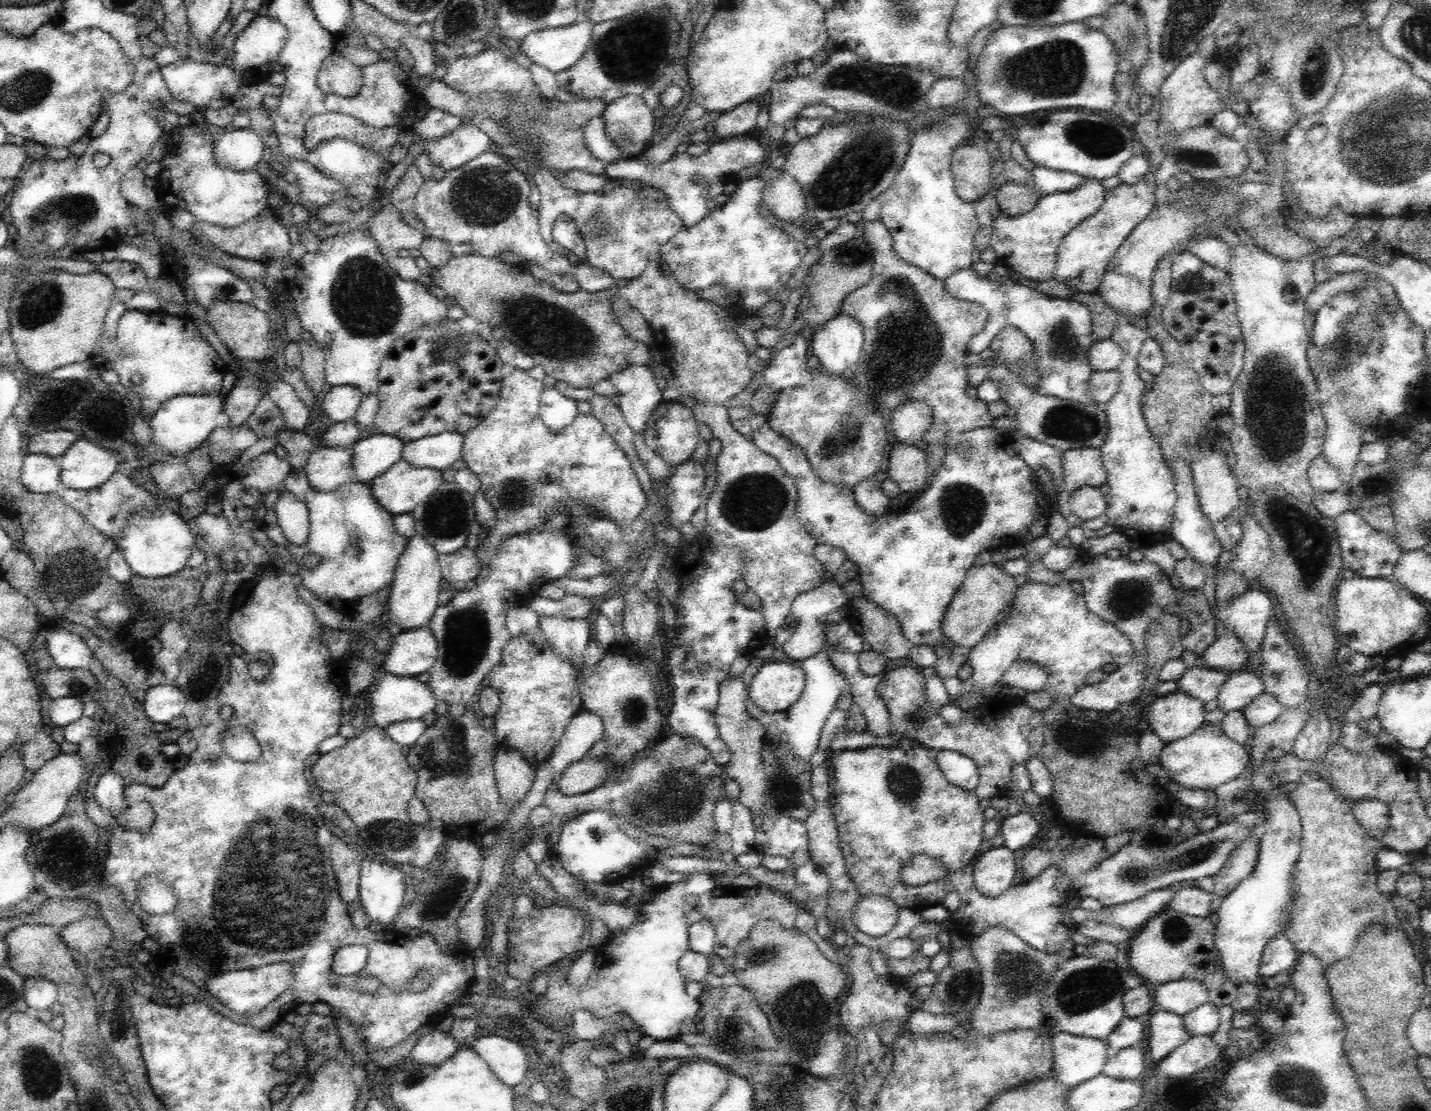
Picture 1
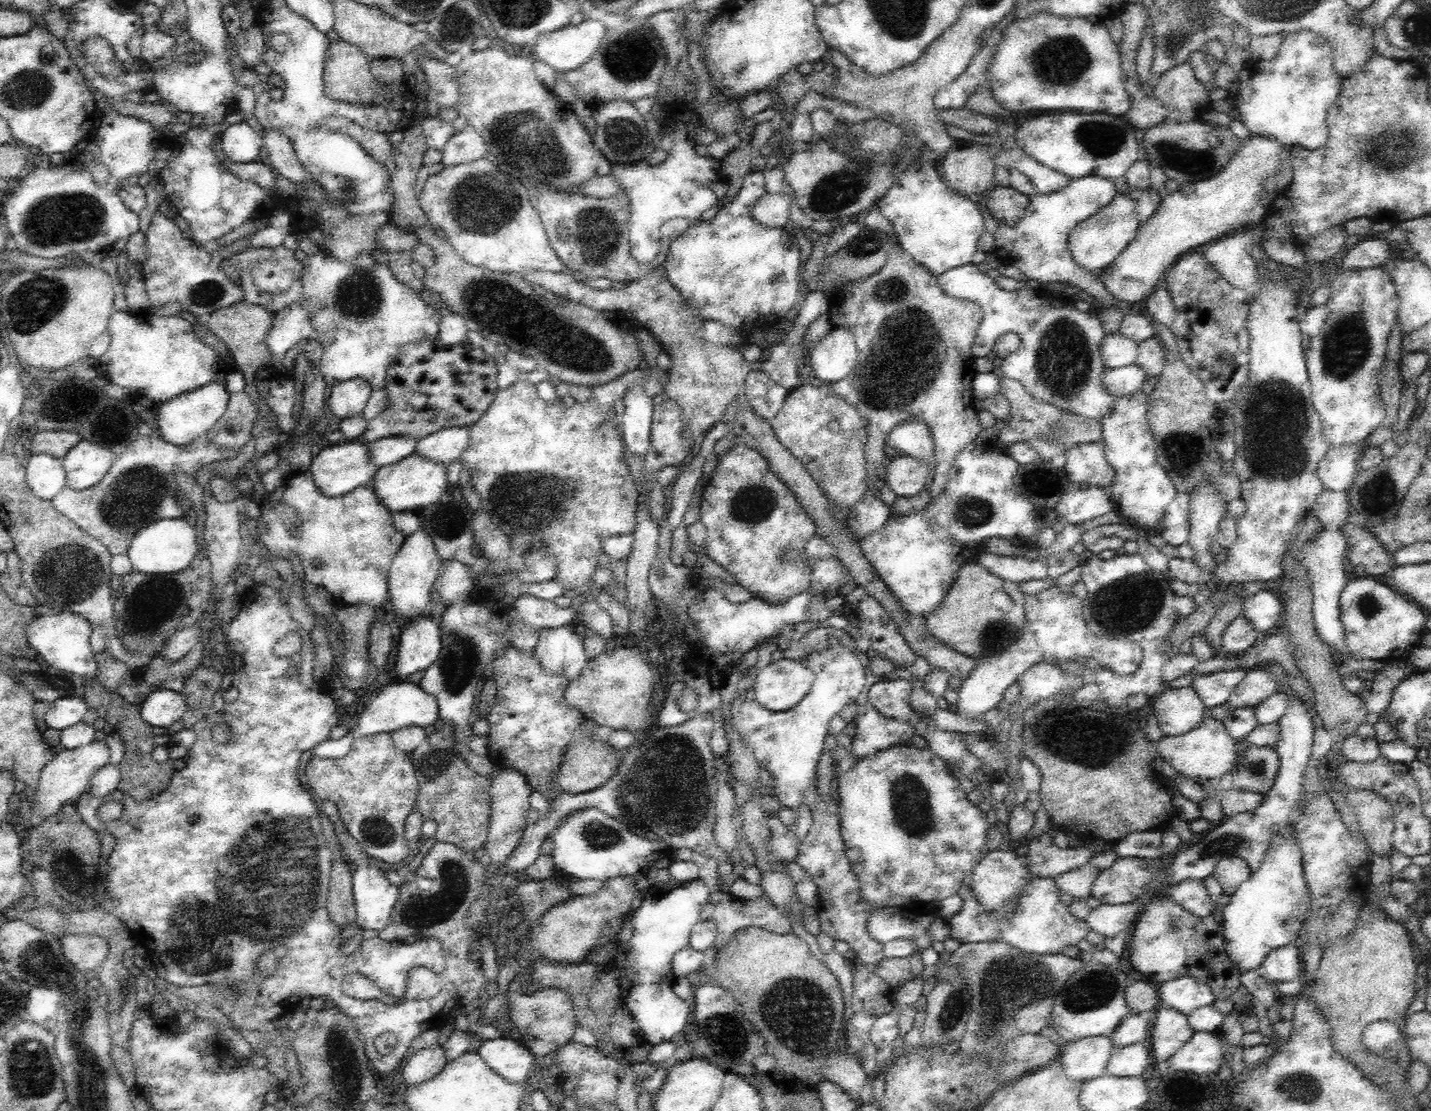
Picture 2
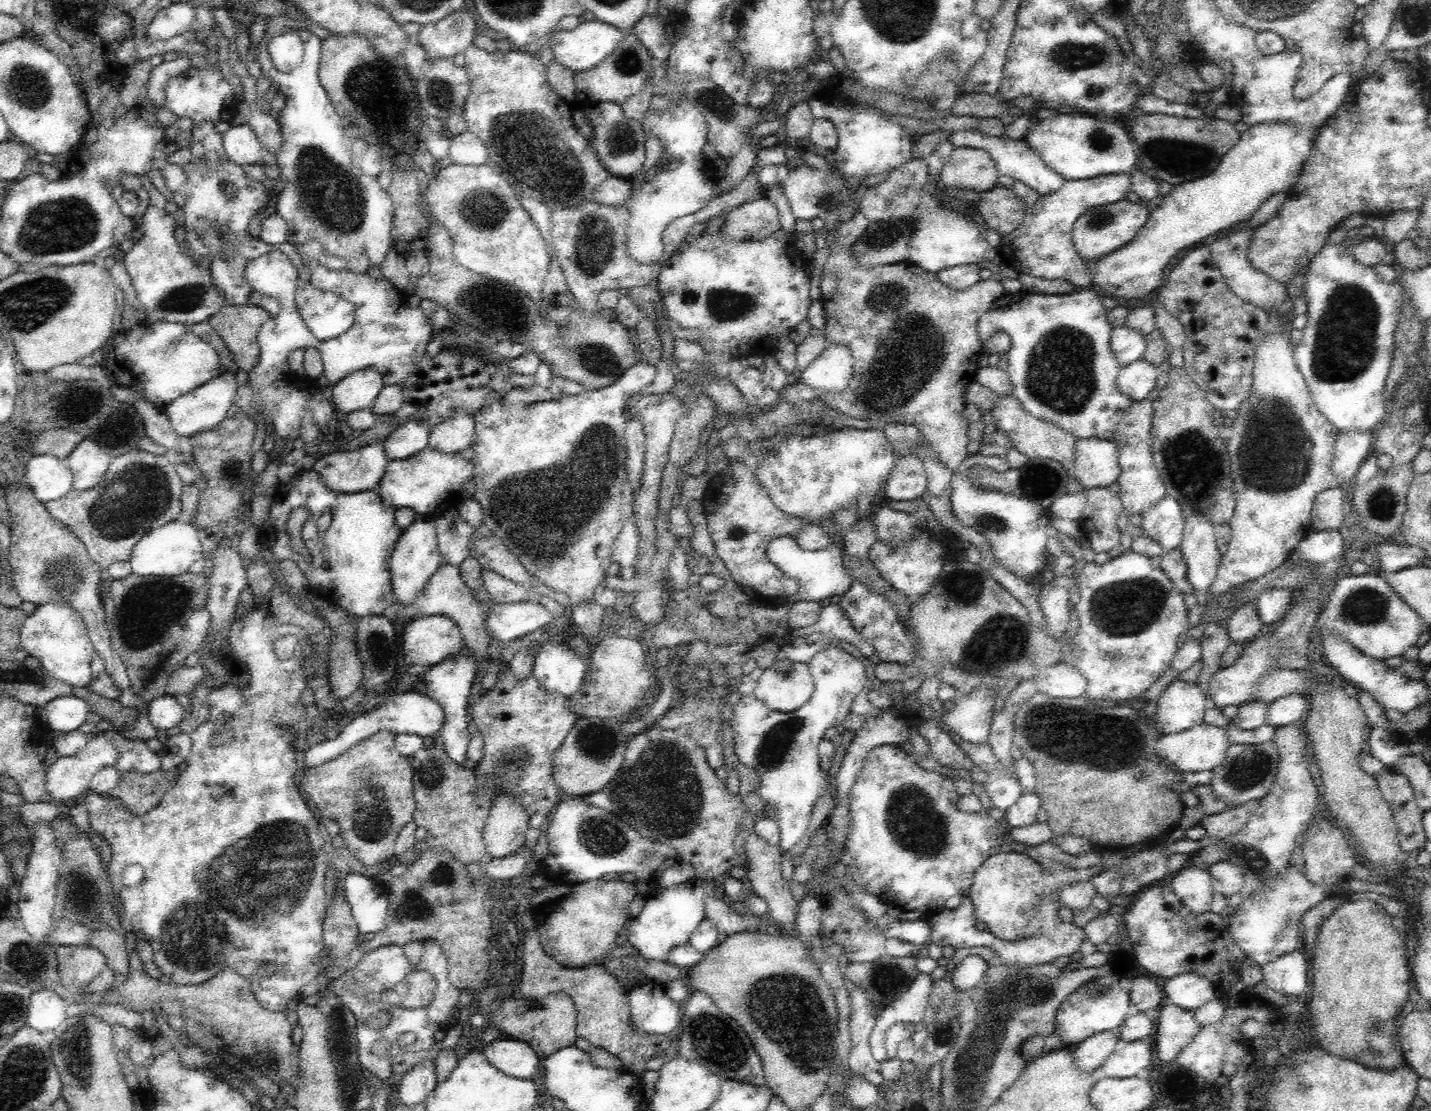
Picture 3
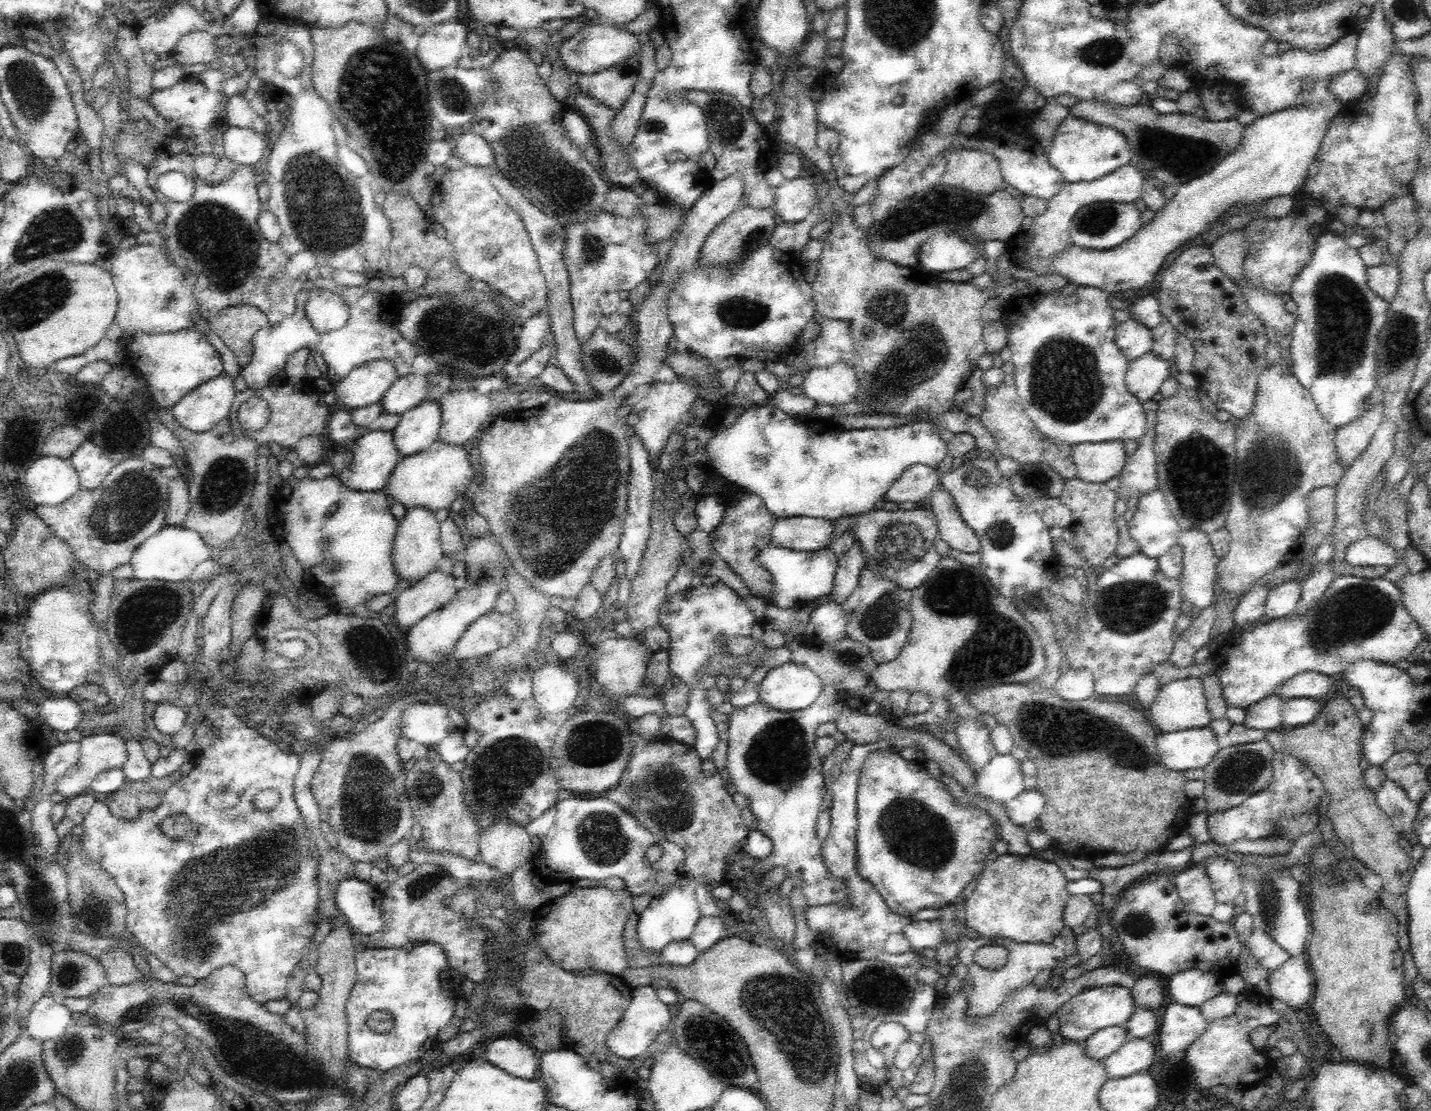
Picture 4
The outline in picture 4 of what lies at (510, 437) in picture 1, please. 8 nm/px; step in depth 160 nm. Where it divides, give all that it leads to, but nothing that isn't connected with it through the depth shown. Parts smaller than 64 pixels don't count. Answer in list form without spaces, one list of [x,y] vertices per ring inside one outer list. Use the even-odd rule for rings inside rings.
[[[736,172],[722,180],[712,181],[711,185],[706,188],[702,193],[702,196],[695,202],[695,205],[686,212],[685,223],[679,230],[679,234],[675,238],[675,243],[669,252],[669,257],[666,261],[666,266],[663,267],[661,277],[658,280],[656,286],[652,288],[650,294],[643,300],[643,303],[637,310],[637,323],[638,323],[638,337],[636,342],[638,343],[635,350],[635,359],[630,373],[624,378],[624,381],[609,394],[596,394],[594,398],[588,398],[588,400],[564,400],[564,398],[558,398],[558,396],[548,399],[546,404],[539,405],[536,408],[530,408],[530,410],[518,410],[514,408],[512,412],[506,415],[495,414],[495,418],[491,420],[488,430],[480,436],[478,448],[480,450],[480,463],[483,472],[483,482],[480,484],[480,488],[476,492],[474,498],[470,501],[473,508],[476,509],[478,514],[481,514],[489,524],[489,532],[494,536],[496,541],[502,545],[502,549],[506,551],[511,565],[518,571],[518,574],[534,588],[537,588],[542,594],[550,595],[555,601],[562,598],[575,599],[584,590],[584,587],[590,582],[590,577],[594,574],[596,567],[600,564],[600,561],[606,556],[613,555],[615,552],[619,552],[619,542],[622,534],[622,527],[628,508],[628,480],[630,476],[629,465],[629,429],[622,426],[622,419],[618,416],[617,410],[623,406],[622,401],[627,397],[629,392],[634,391],[640,385],[651,386],[654,383],[654,376],[660,372],[660,368],[665,364],[668,354],[668,343],[670,338],[674,336],[673,326],[668,318],[668,294],[670,294],[670,286],[674,282],[676,276],[680,276],[682,272],[686,272],[690,268],[692,262],[696,262],[701,253],[703,244],[706,242],[708,236],[713,231],[713,228],[722,222],[730,212],[734,212],[742,205],[743,200],[743,182],[741,176]]]

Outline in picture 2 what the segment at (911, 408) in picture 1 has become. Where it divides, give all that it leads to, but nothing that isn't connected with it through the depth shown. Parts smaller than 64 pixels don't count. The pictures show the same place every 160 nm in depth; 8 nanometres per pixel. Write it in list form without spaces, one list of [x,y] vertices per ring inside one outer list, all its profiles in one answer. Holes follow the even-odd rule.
[[[916,417],[898,424],[889,434],[887,445],[918,460],[928,462],[930,471],[934,465],[934,443],[930,428]]]

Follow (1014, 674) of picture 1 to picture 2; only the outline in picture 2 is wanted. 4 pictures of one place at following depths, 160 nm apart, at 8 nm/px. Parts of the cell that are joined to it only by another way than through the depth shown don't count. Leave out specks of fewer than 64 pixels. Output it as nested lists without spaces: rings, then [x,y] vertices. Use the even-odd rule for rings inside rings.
[[[1040,661],[1018,676],[1021,696],[1031,698],[1033,702],[1060,696],[1062,688],[1074,689],[1079,681],[1066,673],[1058,664]]]

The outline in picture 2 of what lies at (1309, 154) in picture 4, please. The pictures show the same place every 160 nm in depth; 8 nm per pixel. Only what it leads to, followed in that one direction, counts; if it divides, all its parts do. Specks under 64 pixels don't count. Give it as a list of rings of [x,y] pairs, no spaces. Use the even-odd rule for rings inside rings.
[[[1251,134],[1242,142],[1238,152],[1218,174],[1196,182],[1181,183],[1180,190],[1162,198],[1154,214],[1138,226],[1132,242],[1128,242],[1128,246],[1110,263],[1110,266],[1100,273],[1099,278],[1108,292],[1112,293],[1119,301],[1124,300],[1130,304],[1144,300],[1148,298],[1149,294],[1152,294],[1158,280],[1184,252],[1188,252],[1190,248],[1196,248],[1200,244],[1220,239],[1226,232],[1230,232],[1238,226],[1244,226],[1244,222],[1252,222],[1252,224],[1260,222],[1266,211],[1265,207],[1260,206],[1260,192],[1263,190],[1262,180],[1272,178],[1278,172],[1278,166],[1282,162],[1281,153],[1284,150],[1285,146],[1274,139]]]

